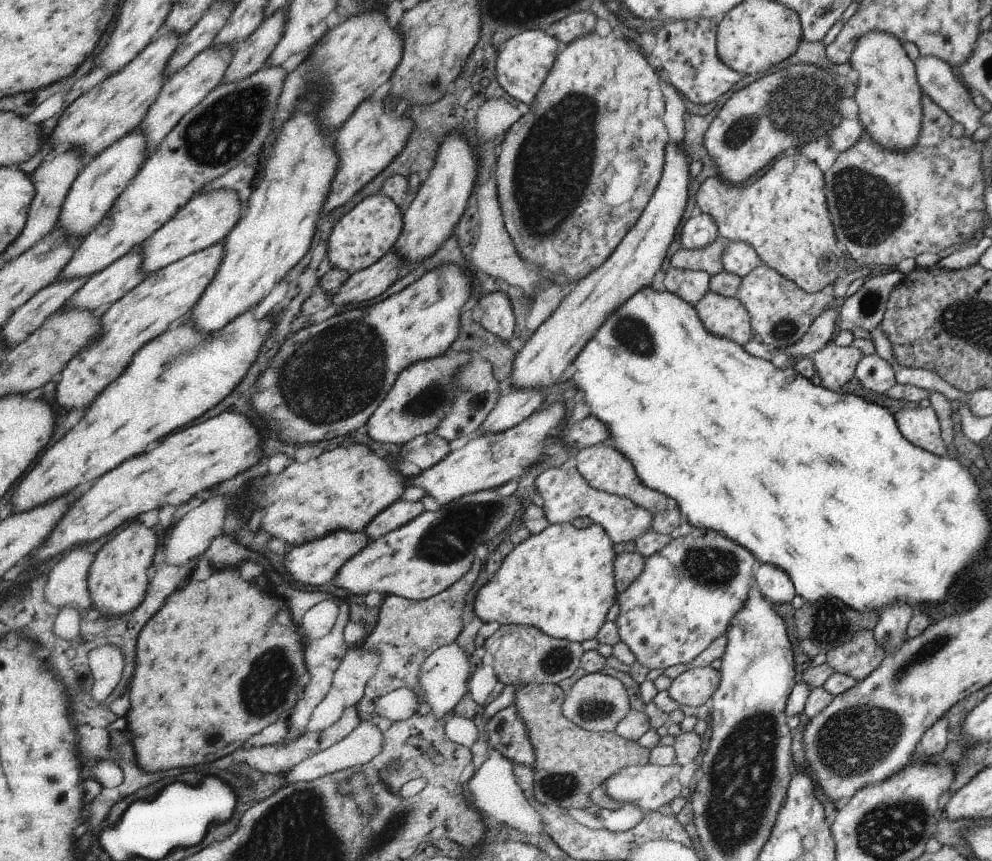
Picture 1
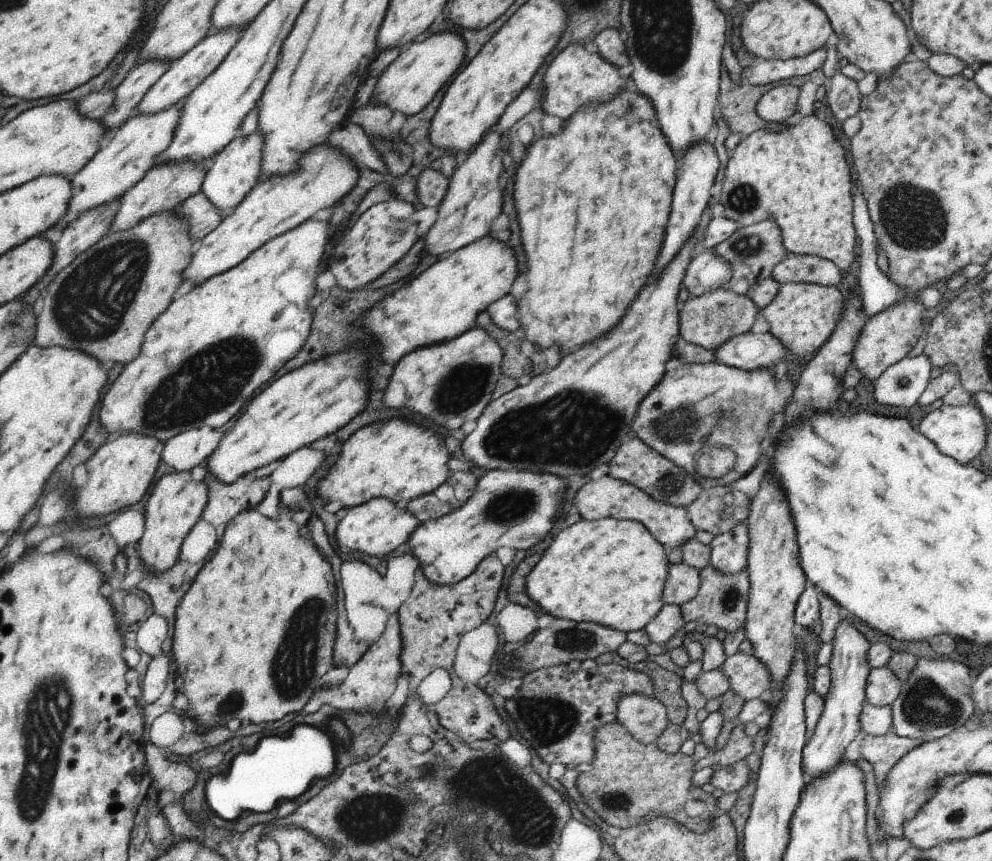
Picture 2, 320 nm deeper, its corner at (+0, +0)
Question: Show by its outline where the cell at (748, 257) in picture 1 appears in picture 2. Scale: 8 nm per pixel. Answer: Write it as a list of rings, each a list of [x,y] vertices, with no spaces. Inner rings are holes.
[[[790,253],[773,268],[771,277],[781,285],[784,283],[816,283],[837,286],[842,273],[831,260],[814,255]]]

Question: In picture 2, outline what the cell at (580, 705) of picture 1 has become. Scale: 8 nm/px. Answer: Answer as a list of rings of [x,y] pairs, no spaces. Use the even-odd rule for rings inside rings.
[[[638,693],[623,696],[617,706],[618,724],[622,725],[640,743],[656,743],[670,724],[667,708],[659,699]]]

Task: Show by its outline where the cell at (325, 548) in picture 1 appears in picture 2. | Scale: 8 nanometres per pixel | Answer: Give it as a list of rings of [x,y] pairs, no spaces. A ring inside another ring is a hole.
[[[376,498],[348,512],[348,516],[338,524],[336,536],[338,536],[338,544],[342,548],[348,548],[350,554],[362,552],[370,556],[384,557],[394,552],[398,546],[410,542],[412,534],[421,524],[422,522],[406,506],[398,506],[388,498]]]

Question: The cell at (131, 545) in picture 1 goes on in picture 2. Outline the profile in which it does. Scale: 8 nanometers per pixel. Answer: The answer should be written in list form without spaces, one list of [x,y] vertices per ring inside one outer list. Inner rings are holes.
[[[192,471],[168,473],[168,476],[160,478],[146,508],[148,520],[144,534],[135,546],[151,575],[164,573],[176,564],[181,544],[192,527],[202,518],[210,497],[206,478],[195,482],[192,480]]]

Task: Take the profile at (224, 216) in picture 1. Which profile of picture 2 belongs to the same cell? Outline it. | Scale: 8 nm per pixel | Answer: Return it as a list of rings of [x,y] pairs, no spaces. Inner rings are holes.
[[[258,130],[245,137],[236,136],[218,156],[213,158],[203,180],[202,192],[223,212],[223,216],[232,214],[260,182],[263,176],[264,145],[266,145],[264,134]]]

